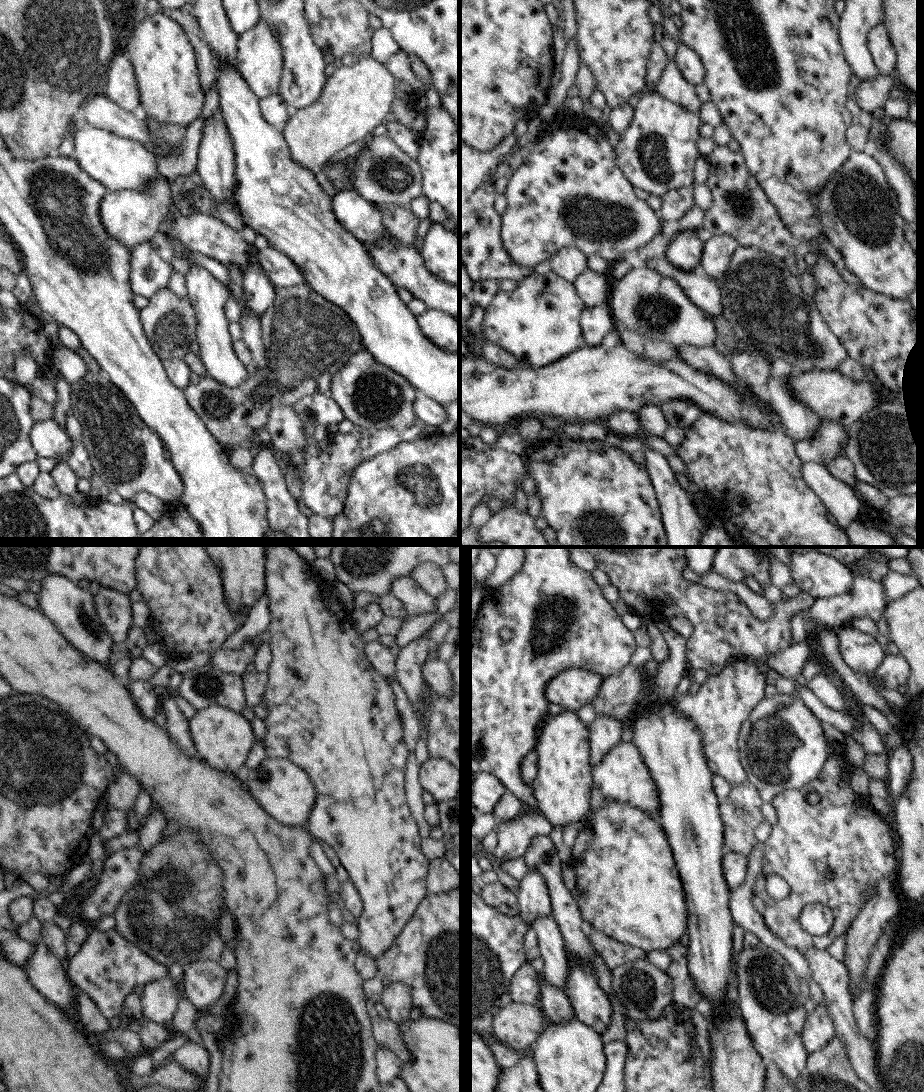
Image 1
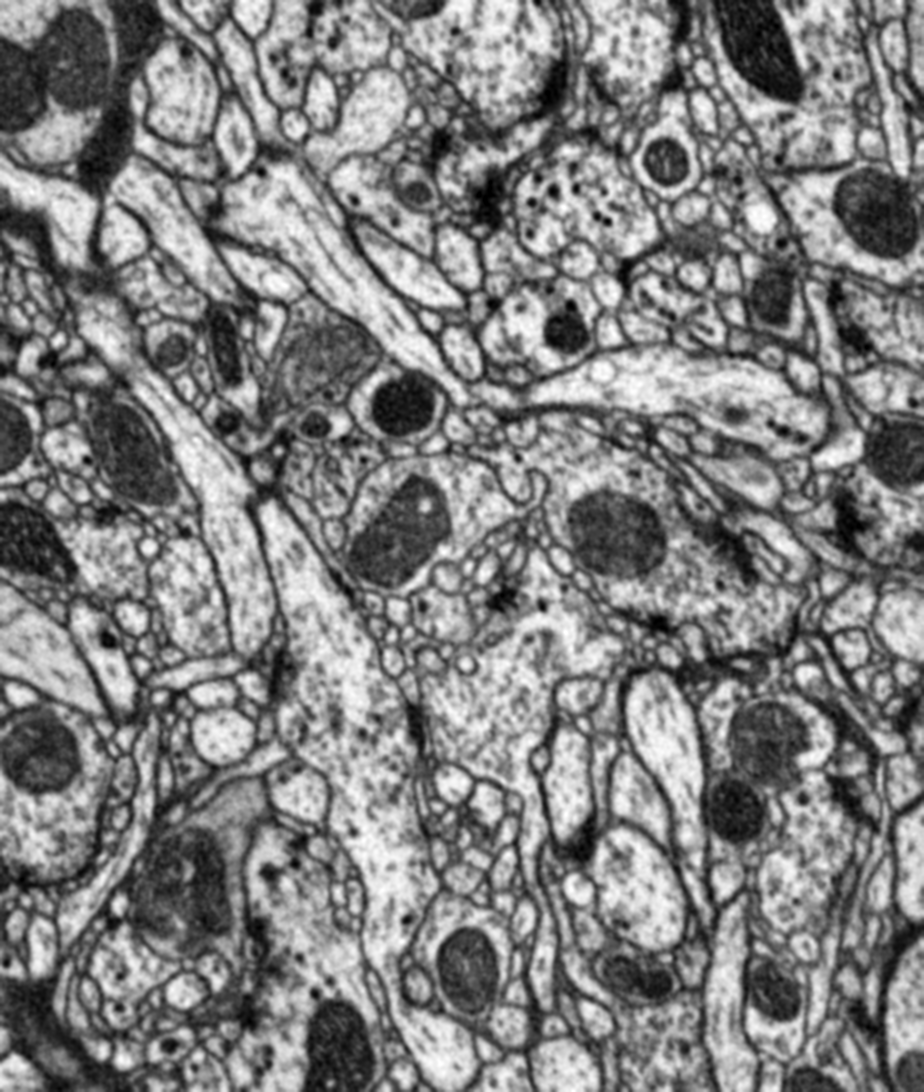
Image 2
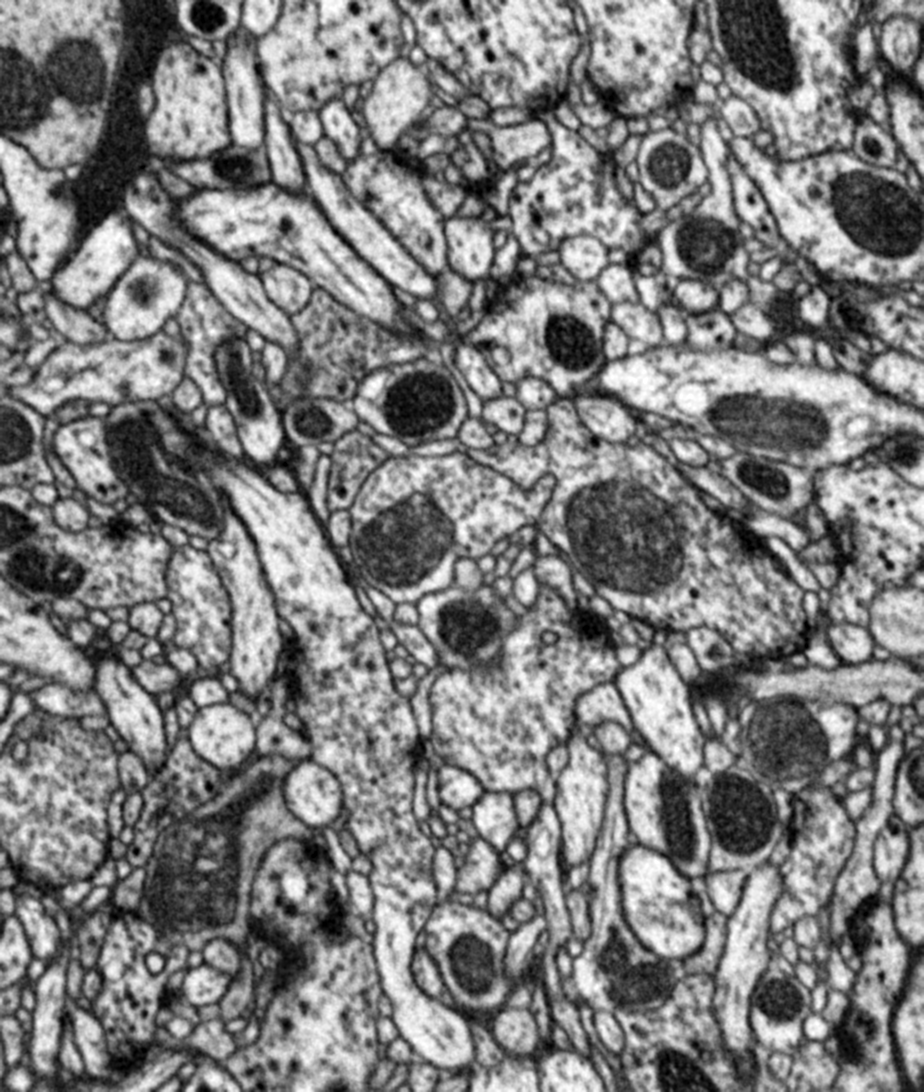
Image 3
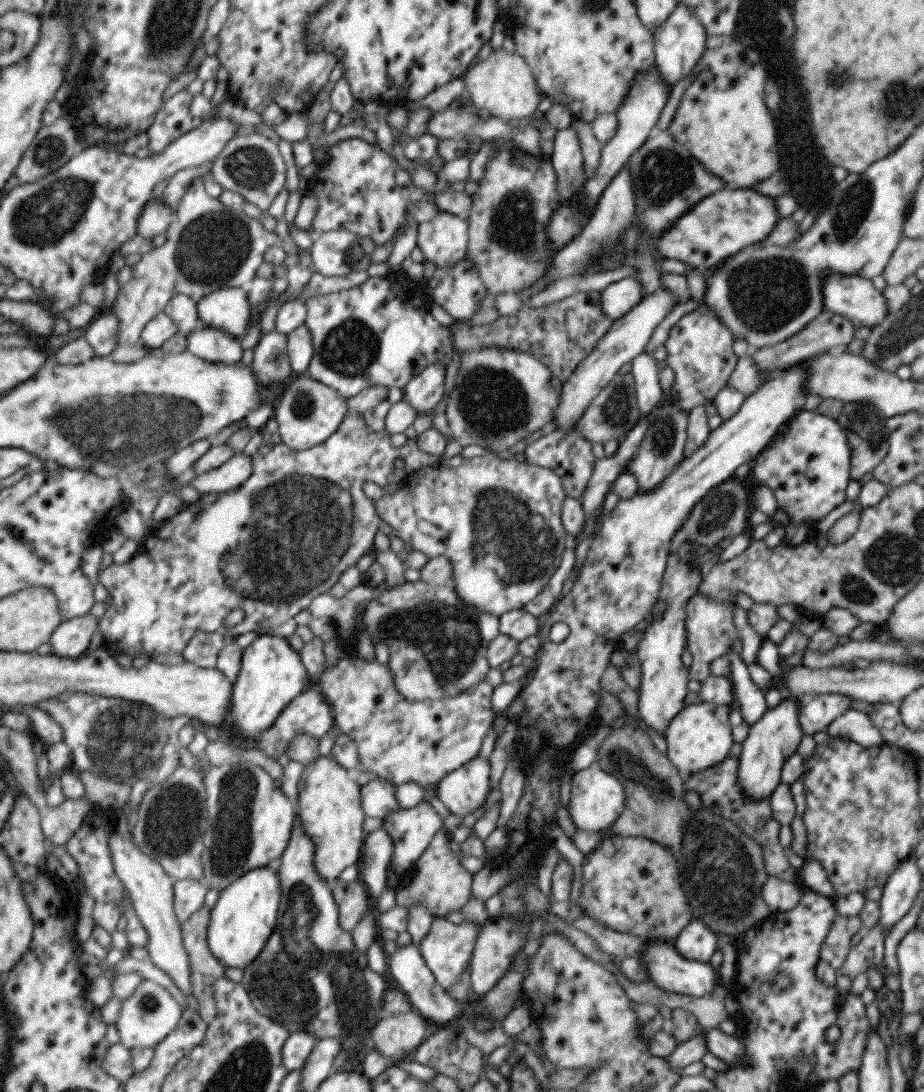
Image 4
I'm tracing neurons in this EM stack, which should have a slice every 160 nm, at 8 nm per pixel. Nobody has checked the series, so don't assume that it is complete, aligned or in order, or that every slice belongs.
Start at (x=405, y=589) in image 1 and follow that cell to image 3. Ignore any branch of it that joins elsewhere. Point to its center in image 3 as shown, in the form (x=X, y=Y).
(x=467, y=628)

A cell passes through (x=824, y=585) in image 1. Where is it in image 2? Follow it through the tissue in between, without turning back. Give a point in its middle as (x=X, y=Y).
(x=801, y=565)

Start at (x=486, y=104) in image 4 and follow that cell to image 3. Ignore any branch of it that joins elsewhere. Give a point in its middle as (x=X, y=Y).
(x=401, y=93)

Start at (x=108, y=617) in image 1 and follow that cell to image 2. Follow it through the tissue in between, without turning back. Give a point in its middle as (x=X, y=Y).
(x=133, y=618)

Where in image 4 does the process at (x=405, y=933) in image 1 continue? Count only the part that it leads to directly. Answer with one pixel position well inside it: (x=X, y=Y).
(x=446, y=949)

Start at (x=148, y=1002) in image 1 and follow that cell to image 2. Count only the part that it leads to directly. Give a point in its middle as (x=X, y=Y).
(x=184, y=993)

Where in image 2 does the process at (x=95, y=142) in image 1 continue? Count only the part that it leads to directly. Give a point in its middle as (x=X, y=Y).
(x=146, y=189)

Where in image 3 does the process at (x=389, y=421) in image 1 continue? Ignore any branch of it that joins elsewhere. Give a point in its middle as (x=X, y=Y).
(x=420, y=403)

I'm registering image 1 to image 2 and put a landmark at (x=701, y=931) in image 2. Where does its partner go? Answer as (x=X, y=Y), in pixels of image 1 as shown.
(x=710, y=933)

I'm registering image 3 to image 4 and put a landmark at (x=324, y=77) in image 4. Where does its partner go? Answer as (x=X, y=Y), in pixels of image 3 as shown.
(x=599, y=77)

